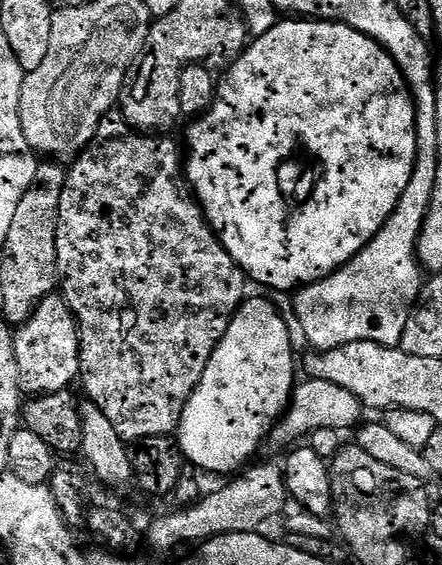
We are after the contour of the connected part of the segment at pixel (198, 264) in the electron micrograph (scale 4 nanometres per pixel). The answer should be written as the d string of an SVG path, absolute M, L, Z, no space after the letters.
M129 134L133 136L113 136L110 140L98 139L89 145L80 156L72 161L65 173L63 194L59 198L57 211L57 274L59 277L59 295L66 307L72 312L80 332L81 364L79 384L85 387L89 395L88 403L98 408L115 426L115 434L128 442L148 436L169 436L181 422L185 403L191 398L207 362L217 343L223 338L231 318L246 299L245 284L247 277L233 259L225 253L212 228L209 227L200 207L188 195L177 189L173 181L173 172L165 164L177 160L177 148L169 138L158 138L153 134Z

